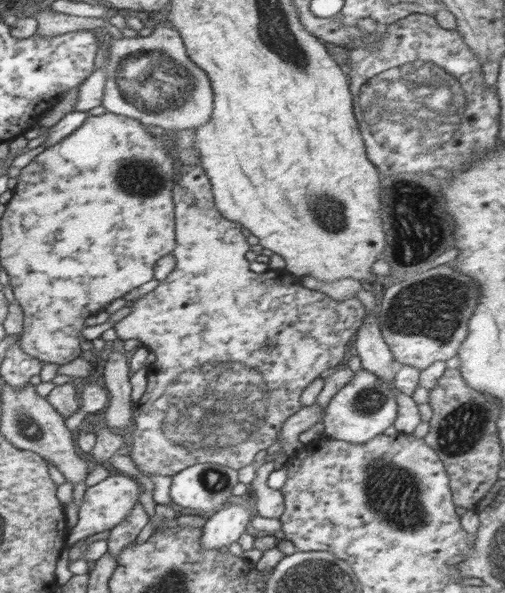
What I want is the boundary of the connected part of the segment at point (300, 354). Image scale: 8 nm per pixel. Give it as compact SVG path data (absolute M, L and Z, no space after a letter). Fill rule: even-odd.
M183 164L181 171L178 173L175 187L173 187L173 202L175 202L174 215L175 218L177 218L177 220L175 220L175 222L177 222L177 226L175 226L175 232L177 232L177 248L173 250L173 256L177 258L177 266L175 266L175 270L161 281L153 291L133 301L135 304L132 306L133 309L131 309L131 313L114 325L118 338L123 341L129 340L129 338L136 338L141 341L150 352L153 352L153 354L156 355L155 360L150 366L148 366L149 371L146 374L147 388L145 394L143 394L133 407L133 416L134 421L136 422L136 427L135 429L132 429L130 434L130 436L133 437L133 449L131 450L130 457L133 462L135 462L138 470L144 472L145 475L148 474L149 476L173 476L190 466L203 462L209 462L213 465L221 464L221 466L227 466L227 468L233 468L238 471L244 466L253 465L253 458L255 458L255 454L257 454L257 452L260 450L265 452L271 444L275 444L278 440L282 424L291 417L292 414L295 414L299 409L303 408L299 402L301 392L303 392L303 390L307 388L315 378L320 377L322 372L325 372L325 370L329 370L329 368L333 368L334 366L339 366L340 362L345 358L345 353L348 350L348 342L353 338L353 334L356 334L358 328L361 326L361 320L365 317L366 311L363 303L361 303L356 296L350 297L345 301L337 301L320 291L299 286L301 282L297 282L297 284L281 284L281 280L285 280L285 278L281 278L281 274L285 276L284 273L275 272L275 276L273 276L273 274L267 274L267 272L265 272L265 274L255 274L255 272L251 272L251 270L249 270L249 262L245 260L245 254L247 254L247 250L251 248L251 246L247 244L247 240L245 240L245 234L247 233L239 223L227 220L217 210L209 178L206 176L202 166L199 166L199 164L197 164L197 166L185 166L185 164ZM207 362L243 362L243 364L247 364L247 366L251 366L251 368L259 370L259 372L263 374L263 378L265 378L267 386L269 386L273 392L275 392L275 390L281 390L281 394L279 394L279 396L269 398L271 402L279 402L279 404L271 404L271 406L267 406L267 414L269 414L269 418L265 418L265 424L261 424L261 430L259 430L257 434L253 434L247 442L243 442L243 444L239 444L239 446L225 448L225 450L215 450L213 454L211 454L211 440L209 440L205 446L201 444L201 448L197 448L197 450L195 450L195 448L187 448L187 446L181 446L181 444L173 444L169 438L165 438L165 434L161 432L161 420L163 420L163 416L161 416L161 412L157 412L157 410L155 410L155 400L163 394L163 388L165 388L165 384L169 384L169 380L171 380L171 378L179 376L179 372L185 372L187 368L201 366L201 364L207 364Z

